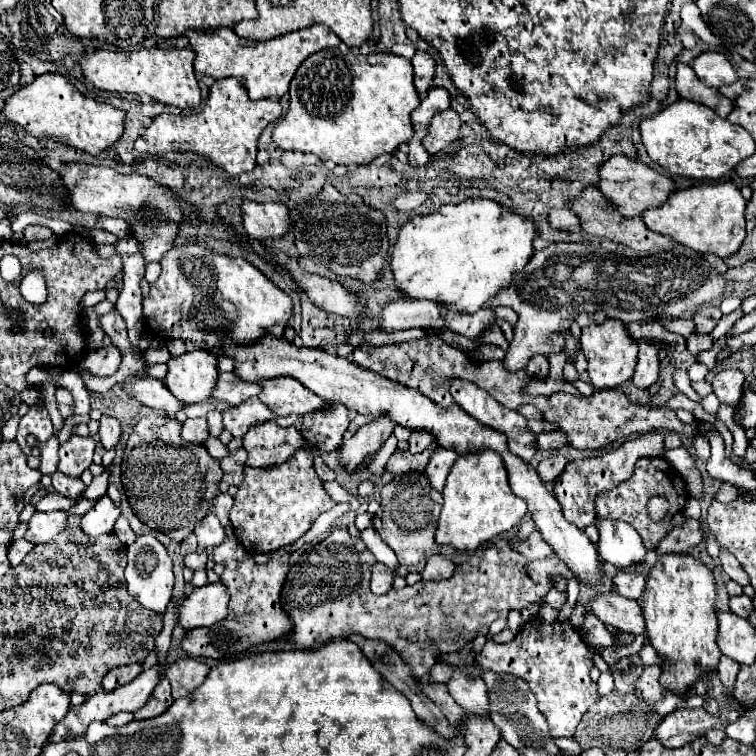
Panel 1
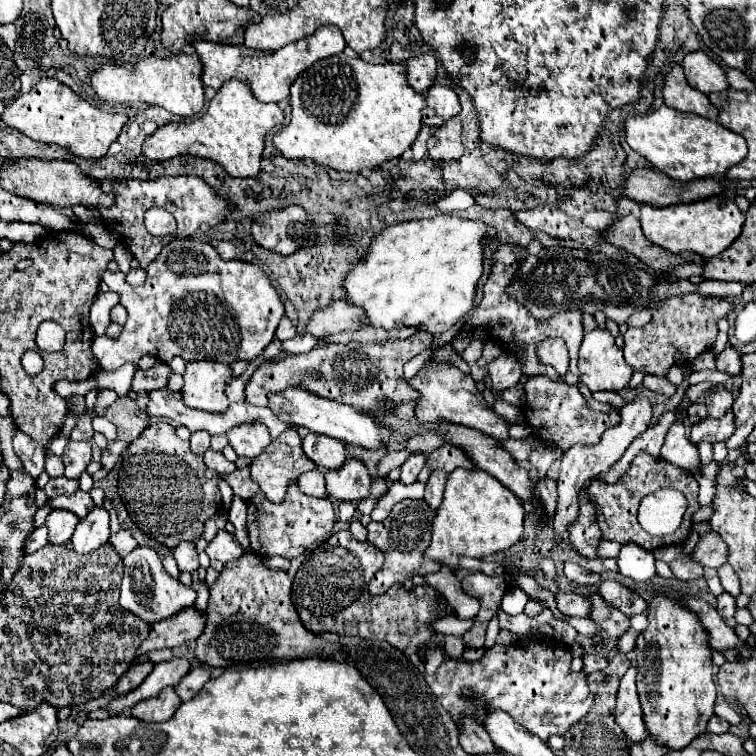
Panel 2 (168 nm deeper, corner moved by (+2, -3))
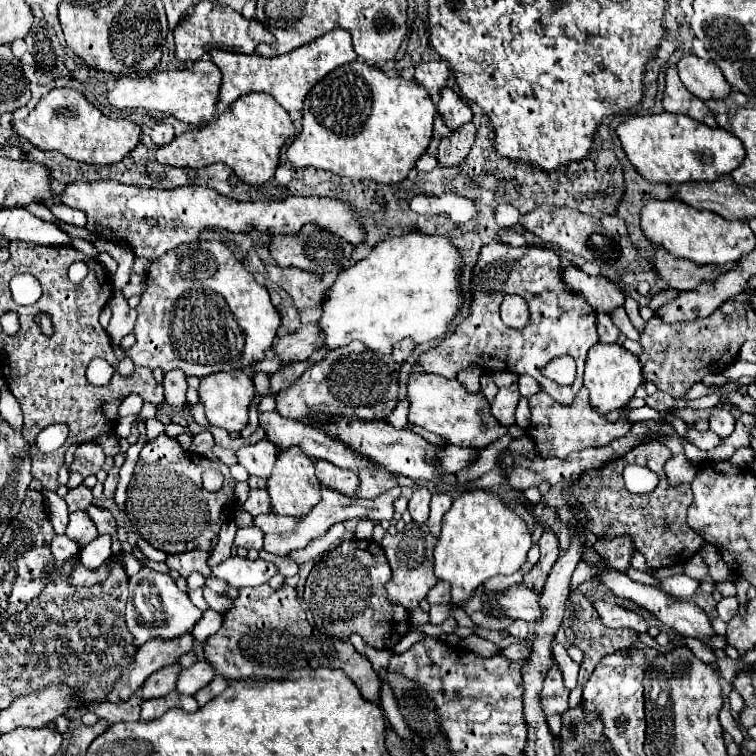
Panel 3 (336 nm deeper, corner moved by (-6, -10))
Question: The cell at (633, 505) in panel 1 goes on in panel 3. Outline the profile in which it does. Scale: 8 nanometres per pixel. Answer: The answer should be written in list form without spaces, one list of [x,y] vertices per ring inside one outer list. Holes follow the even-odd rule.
[[[659,440],[645,442],[629,450],[623,458],[603,466],[601,470],[589,470],[589,474],[585,474],[583,478],[565,484],[563,500],[567,502],[567,508],[573,514],[577,514],[579,510],[585,514],[583,526],[595,538],[615,538],[629,534],[635,542],[637,552],[641,552],[647,558],[649,568],[657,570],[663,566],[685,564],[703,546],[703,538],[687,526],[687,506],[691,504],[691,486],[681,484],[677,488],[671,488],[667,484],[663,466],[669,458],[671,450],[665,444],[661,444]],[[627,464],[641,464],[653,470],[661,478],[659,486],[649,494],[631,494],[623,486],[623,468]]]

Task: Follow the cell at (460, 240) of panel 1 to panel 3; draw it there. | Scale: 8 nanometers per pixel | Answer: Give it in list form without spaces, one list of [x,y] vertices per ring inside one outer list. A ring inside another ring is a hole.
[[[417,232],[387,236],[363,260],[341,272],[325,292],[323,314],[317,322],[325,334],[323,346],[337,350],[359,340],[369,350],[391,354],[393,344],[403,338],[411,338],[415,344],[443,338],[463,306],[459,280],[459,250],[447,236]]]

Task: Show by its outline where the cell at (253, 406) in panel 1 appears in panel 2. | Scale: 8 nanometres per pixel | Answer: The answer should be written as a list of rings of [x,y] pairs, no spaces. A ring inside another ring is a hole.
[[[243,423],[243,427],[233,427],[227,431],[227,437],[235,453],[247,459],[257,457],[271,443],[267,427],[259,427],[259,423]]]

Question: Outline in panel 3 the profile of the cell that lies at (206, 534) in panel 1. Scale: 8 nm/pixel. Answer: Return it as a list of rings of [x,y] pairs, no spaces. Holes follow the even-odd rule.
[[[231,556],[223,564],[213,568],[213,574],[217,578],[227,580],[233,588],[245,588],[245,586],[259,586],[271,580],[279,570],[273,562],[265,562],[261,558],[249,560],[249,558],[239,558]]]

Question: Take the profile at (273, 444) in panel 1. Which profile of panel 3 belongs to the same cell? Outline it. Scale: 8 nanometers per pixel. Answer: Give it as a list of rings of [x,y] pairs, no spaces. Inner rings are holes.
[[[299,446],[281,450],[273,468],[273,474],[267,480],[267,492],[271,496],[271,506],[273,512],[279,516],[293,516],[293,518],[303,518],[321,498],[321,484],[315,478],[315,468],[309,456],[299,450]]]

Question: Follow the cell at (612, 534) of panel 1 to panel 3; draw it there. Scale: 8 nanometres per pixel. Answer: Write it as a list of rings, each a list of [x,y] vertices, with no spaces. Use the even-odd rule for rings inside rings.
[[[685,574],[671,576],[671,578],[661,580],[661,590],[665,590],[667,594],[671,594],[671,596],[675,596],[675,598],[681,598],[681,600],[691,598],[691,596],[695,594],[697,586],[699,586],[699,582],[691,580],[691,578],[685,576]]]

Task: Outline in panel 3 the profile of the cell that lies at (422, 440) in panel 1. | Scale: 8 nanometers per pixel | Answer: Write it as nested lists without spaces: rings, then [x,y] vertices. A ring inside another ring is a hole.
[[[419,488],[413,492],[409,500],[409,514],[415,524],[425,524],[429,518],[429,502],[431,502],[431,492],[427,488]]]

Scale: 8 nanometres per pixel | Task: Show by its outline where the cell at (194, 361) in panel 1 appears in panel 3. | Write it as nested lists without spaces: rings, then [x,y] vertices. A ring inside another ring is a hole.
[[[229,370],[223,374],[211,374],[207,378],[201,378],[199,398],[205,406],[209,424],[225,428],[227,432],[241,432],[249,424],[249,406],[255,400],[255,386],[251,376],[243,370]]]

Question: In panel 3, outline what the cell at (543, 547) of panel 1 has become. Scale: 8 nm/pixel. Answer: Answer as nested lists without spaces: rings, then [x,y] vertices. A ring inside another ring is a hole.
[[[579,590],[569,594],[567,608],[565,608],[565,618],[563,618],[563,628],[565,628],[567,642],[571,646],[577,646],[583,652],[583,662],[581,662],[581,670],[579,670],[579,678],[577,678],[577,686],[581,686],[581,688],[587,684],[587,678],[591,676],[593,668],[597,666],[597,662],[603,656],[613,654],[613,652],[621,652],[621,650],[629,650],[637,642],[637,632],[633,632],[633,630],[627,630],[627,628],[619,628],[619,630],[605,628],[601,624],[599,616],[595,614],[593,604]]]

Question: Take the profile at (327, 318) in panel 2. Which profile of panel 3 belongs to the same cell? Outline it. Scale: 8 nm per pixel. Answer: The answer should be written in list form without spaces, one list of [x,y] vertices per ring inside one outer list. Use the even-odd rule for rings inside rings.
[[[313,322],[313,324],[301,326],[293,334],[277,338],[271,350],[275,352],[275,356],[281,358],[281,366],[287,366],[291,362],[307,360],[321,346],[321,340],[323,340],[323,334],[319,332],[319,326]]]

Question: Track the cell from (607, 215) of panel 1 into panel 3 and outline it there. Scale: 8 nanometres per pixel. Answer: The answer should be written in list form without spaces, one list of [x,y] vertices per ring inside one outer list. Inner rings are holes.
[[[657,248],[655,254],[655,268],[659,276],[667,282],[669,288],[675,290],[693,290],[701,282],[713,282],[719,274],[731,270],[733,266],[737,266],[737,262],[731,262],[727,266],[699,266],[695,262],[675,258],[663,248]]]

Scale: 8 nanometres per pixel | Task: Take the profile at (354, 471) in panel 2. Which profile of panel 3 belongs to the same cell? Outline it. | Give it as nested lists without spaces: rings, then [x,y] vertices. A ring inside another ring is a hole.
[[[321,490],[321,502],[317,506],[313,506],[313,510],[297,524],[295,530],[291,532],[283,532],[283,534],[265,534],[265,550],[269,554],[275,554],[275,556],[289,556],[293,550],[301,550],[305,548],[311,540],[323,536],[333,524],[337,522],[345,522],[345,520],[351,520],[351,518],[369,518],[369,520],[375,520],[375,522],[381,522],[381,520],[393,520],[393,514],[395,514],[395,508],[393,508],[393,502],[399,498],[399,494],[381,494],[379,498],[375,500],[361,500],[359,496],[355,498],[347,498],[335,490]]]

